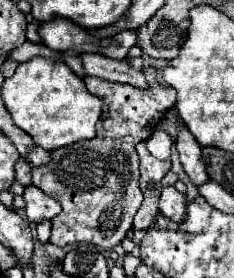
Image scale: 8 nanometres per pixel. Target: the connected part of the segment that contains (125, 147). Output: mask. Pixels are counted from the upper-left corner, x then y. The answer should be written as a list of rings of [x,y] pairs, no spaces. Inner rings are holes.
[[[146,66],[142,72],[146,74],[146,82],[150,82],[150,90],[138,90],[136,86],[122,86],[122,82],[106,82],[102,78],[86,76],[86,88],[104,100],[96,136],[54,150],[50,164],[32,170],[34,186],[62,206],[62,212],[52,218],[52,244],[64,246],[90,242],[106,250],[122,242],[132,228],[132,218],[142,204],[142,192],[138,186],[138,154],[134,146],[150,138],[166,110],[176,104],[176,90],[158,84],[158,68]]]

